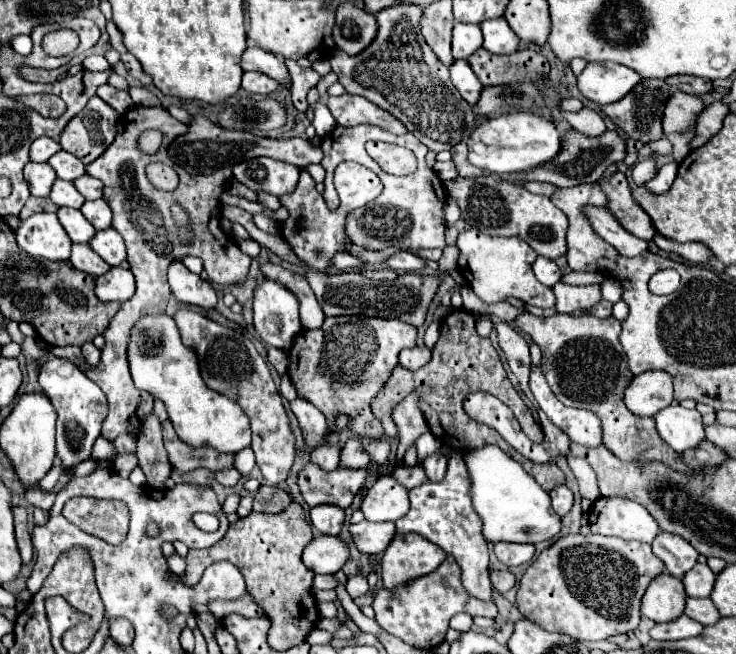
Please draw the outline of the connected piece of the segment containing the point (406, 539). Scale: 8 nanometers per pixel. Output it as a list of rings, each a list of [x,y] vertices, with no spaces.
[[[396,533],[388,549],[382,555],[382,579],[384,587],[392,589],[414,577],[432,573],[446,553],[418,533]]]

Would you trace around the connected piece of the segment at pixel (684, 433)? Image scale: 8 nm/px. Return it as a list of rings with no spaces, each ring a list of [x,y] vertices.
[[[672,403],[662,409],[662,413],[658,413],[654,419],[658,435],[676,453],[684,453],[704,439],[702,415],[696,409],[684,409],[680,403]]]

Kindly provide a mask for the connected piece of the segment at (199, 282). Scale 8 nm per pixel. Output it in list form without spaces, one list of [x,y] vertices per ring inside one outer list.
[[[174,259],[168,267],[168,283],[172,289],[172,295],[188,305],[196,305],[202,309],[214,309],[216,307],[216,291],[212,283],[204,281],[200,275],[194,275],[186,269],[186,265],[180,259]]]

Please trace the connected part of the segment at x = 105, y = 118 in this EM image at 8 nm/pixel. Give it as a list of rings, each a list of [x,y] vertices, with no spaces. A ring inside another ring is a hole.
[[[94,95],[86,109],[76,115],[64,129],[60,145],[64,151],[76,155],[84,165],[98,159],[116,137],[118,113]]]

